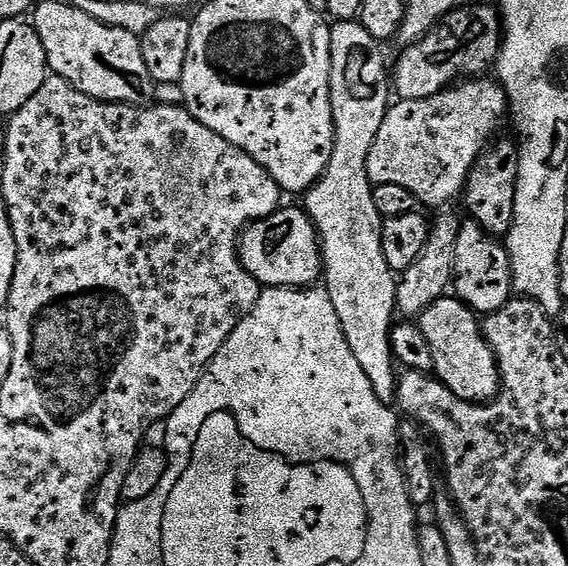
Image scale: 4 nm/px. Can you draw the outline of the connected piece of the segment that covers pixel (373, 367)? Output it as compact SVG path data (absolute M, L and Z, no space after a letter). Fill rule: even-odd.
M343 19L341 21L335 22L330 28L330 96L332 97L332 121L334 122L334 144L332 145L332 161L328 161L328 169L324 174L319 177L318 182L310 188L309 191L305 192L304 200L304 210L310 219L314 222L314 227L318 230L318 241L322 244L322 266L324 268L324 290L328 293L328 297L332 297L332 306L336 308L336 317L340 317L340 329L344 329L344 337L348 341L348 349L352 349L352 357L356 357L356 362L360 365L360 369L364 369L364 377L368 377L368 381L372 381L372 389L376 392L376 397L380 397L380 401L384 404L390 405L395 402L398 398L398 375L394 367L396 368L396 360L394 357L394 350L390 344L390 333L394 330L396 326L396 312L398 306L396 305L396 289L398 288L398 279L396 278L395 271L390 268L388 261L384 261L384 245L380 245L380 233L382 232L382 221L383 217L380 213L376 213L376 205L372 201L372 193L374 192L374 184L371 183L368 177L368 153L372 153L372 141L376 141L376 133L380 133L380 125L384 125L384 117L387 111L390 110L392 106L392 75L388 70L388 63L386 67L386 55L382 52L383 44L376 37L372 37L372 33L368 33L368 29L364 29L364 25L353 19Z

